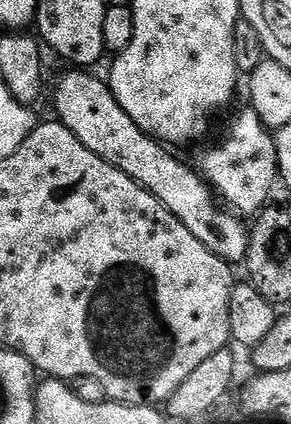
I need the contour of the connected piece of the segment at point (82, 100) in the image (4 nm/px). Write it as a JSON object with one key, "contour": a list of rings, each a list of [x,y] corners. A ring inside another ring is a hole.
{"contour":[[[81,68],[70,71],[70,74],[58,80],[53,90],[56,121],[75,132],[77,139],[87,144],[95,156],[107,160],[107,164],[119,168],[119,172],[131,176],[131,180],[147,188],[147,192],[154,194],[180,222],[187,224],[189,231],[198,240],[203,240],[203,244],[207,244],[215,256],[224,258],[230,264],[244,263],[245,254],[249,251],[250,227],[244,226],[241,223],[244,221],[234,211],[222,205],[209,183],[190,163],[189,167],[187,163],[180,162],[172,154],[172,149],[143,133],[139,124],[135,124],[135,120],[123,112],[119,100],[115,100],[109,89],[108,81],[101,79],[100,82],[93,72]]]}

